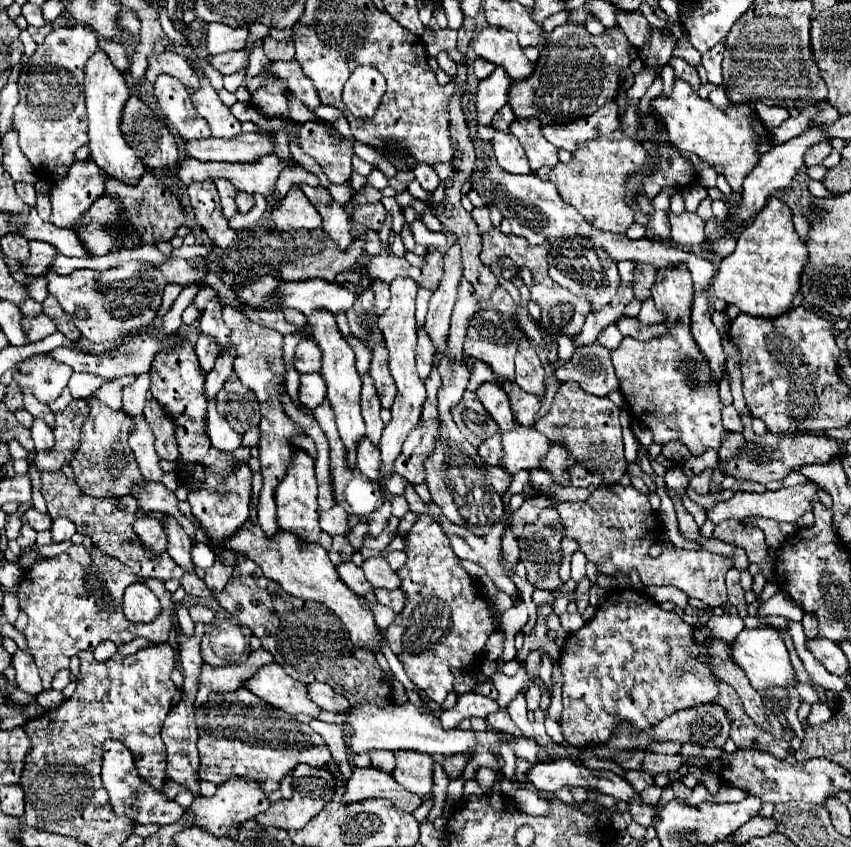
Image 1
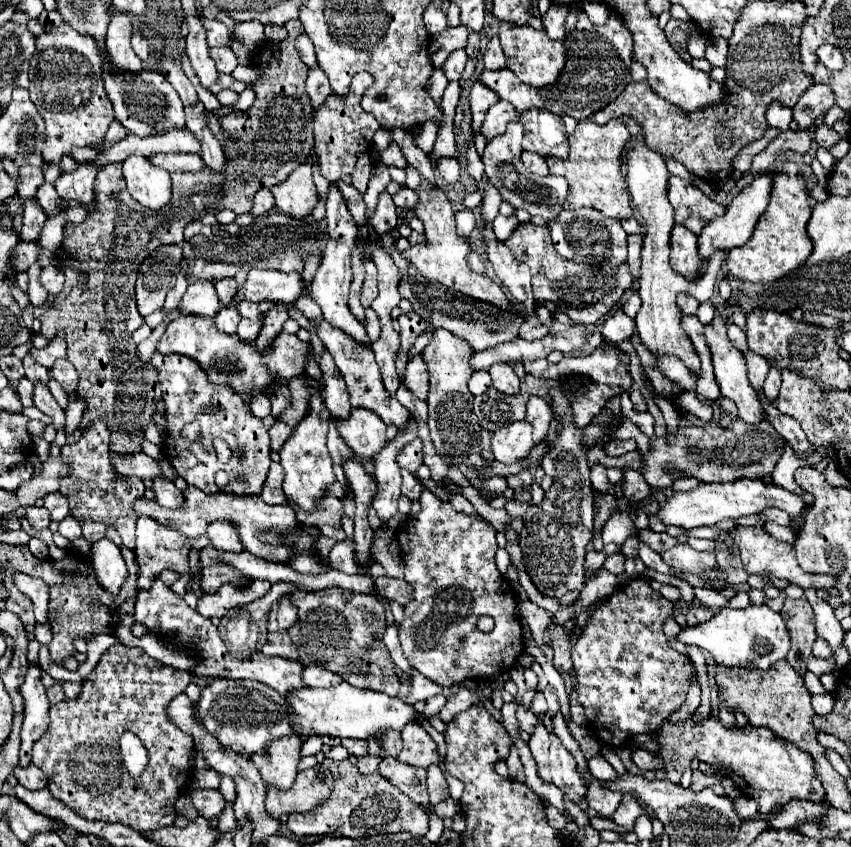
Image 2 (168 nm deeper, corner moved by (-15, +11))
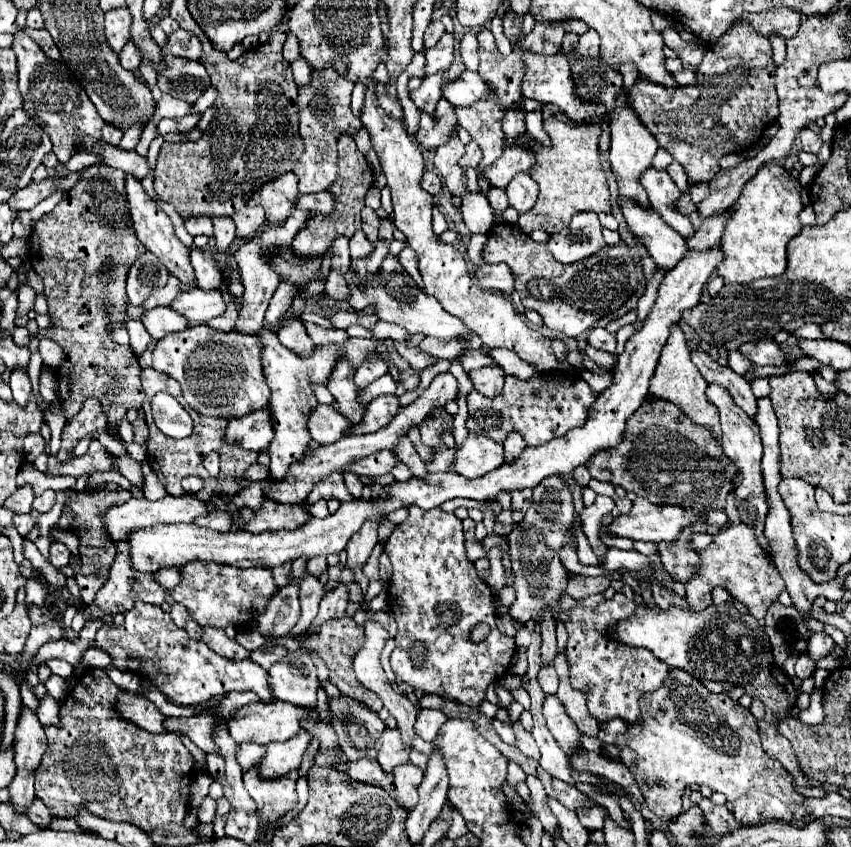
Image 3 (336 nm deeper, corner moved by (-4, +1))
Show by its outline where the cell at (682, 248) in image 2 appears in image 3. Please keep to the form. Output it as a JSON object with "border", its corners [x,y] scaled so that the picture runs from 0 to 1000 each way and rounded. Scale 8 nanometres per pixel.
{"border":[[[730,231],[725,234],[725,238],[739,272],[753,281],[770,312],[774,316],[788,319],[805,302],[805,281],[800,281],[800,276],[796,276],[796,272],[791,272],[784,262],[777,262],[777,255],[765,243],[746,243]]]}

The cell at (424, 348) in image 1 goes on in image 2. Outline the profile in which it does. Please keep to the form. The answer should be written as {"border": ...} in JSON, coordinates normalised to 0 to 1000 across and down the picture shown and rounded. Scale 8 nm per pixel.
{"border":[[[496,416],[489,418],[486,423],[482,423],[475,451],[494,472],[501,470],[503,458],[505,458],[505,442],[503,442],[503,432],[501,432],[501,425],[498,425]]]}

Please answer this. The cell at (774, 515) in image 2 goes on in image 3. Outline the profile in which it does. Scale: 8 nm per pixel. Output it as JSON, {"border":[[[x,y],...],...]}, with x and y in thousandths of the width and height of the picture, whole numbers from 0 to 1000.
{"border":[[[859,619],[847,628],[838,630],[838,640],[828,649],[819,649],[819,647],[814,649],[824,659],[819,678],[814,678],[805,689],[805,706],[814,720],[828,720],[835,713],[838,694],[847,692],[859,701],[861,708],[878,715],[882,727],[887,727],[890,732],[899,730],[899,720],[918,701],[918,680],[913,671],[908,671],[899,659],[899,654],[894,652],[885,623],[875,619]]]}

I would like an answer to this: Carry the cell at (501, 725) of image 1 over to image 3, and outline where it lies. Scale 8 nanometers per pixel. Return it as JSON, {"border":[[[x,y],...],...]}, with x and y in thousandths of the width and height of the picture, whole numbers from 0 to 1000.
{"border":[[[610,850],[603,855],[603,862],[605,862],[605,871],[608,871],[608,883],[610,883],[617,893],[631,897],[631,895],[633,895],[633,885],[631,885],[631,878],[626,876],[626,869],[612,857]]]}

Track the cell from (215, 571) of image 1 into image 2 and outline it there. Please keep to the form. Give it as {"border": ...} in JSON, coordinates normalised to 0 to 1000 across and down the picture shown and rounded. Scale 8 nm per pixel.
{"border":[[[254,614],[244,621],[247,642],[259,652],[287,652],[287,645],[268,614]]]}

